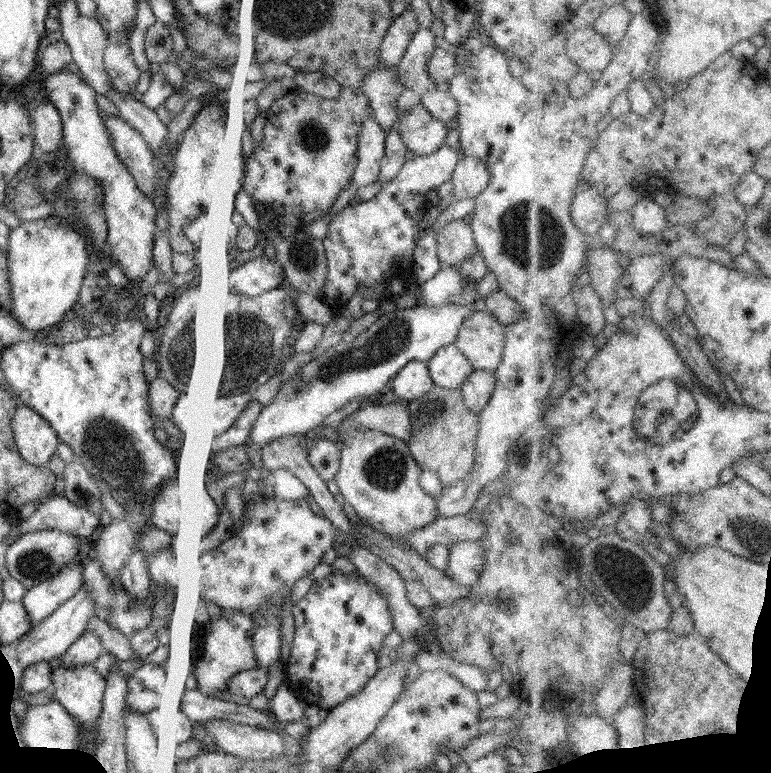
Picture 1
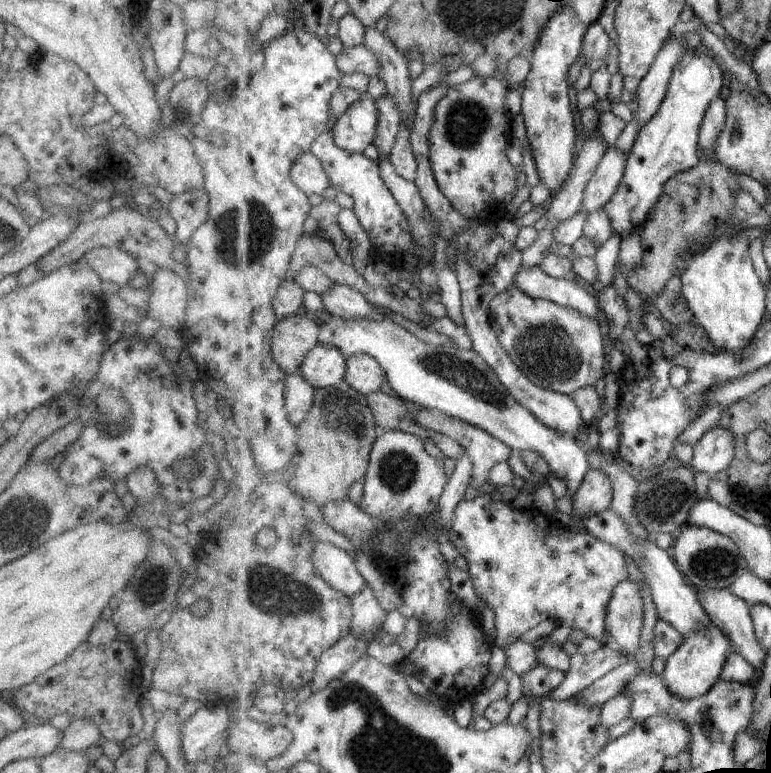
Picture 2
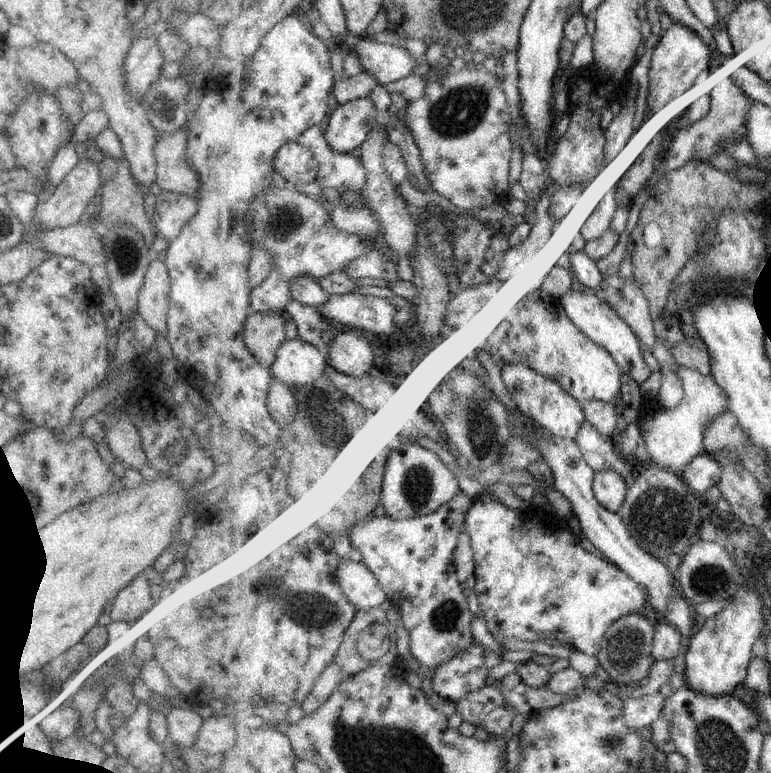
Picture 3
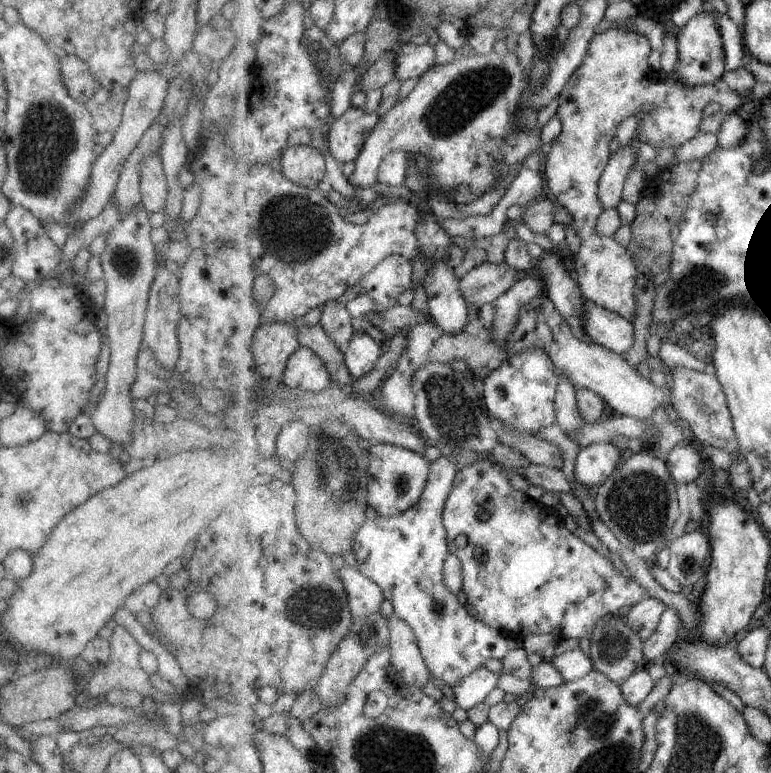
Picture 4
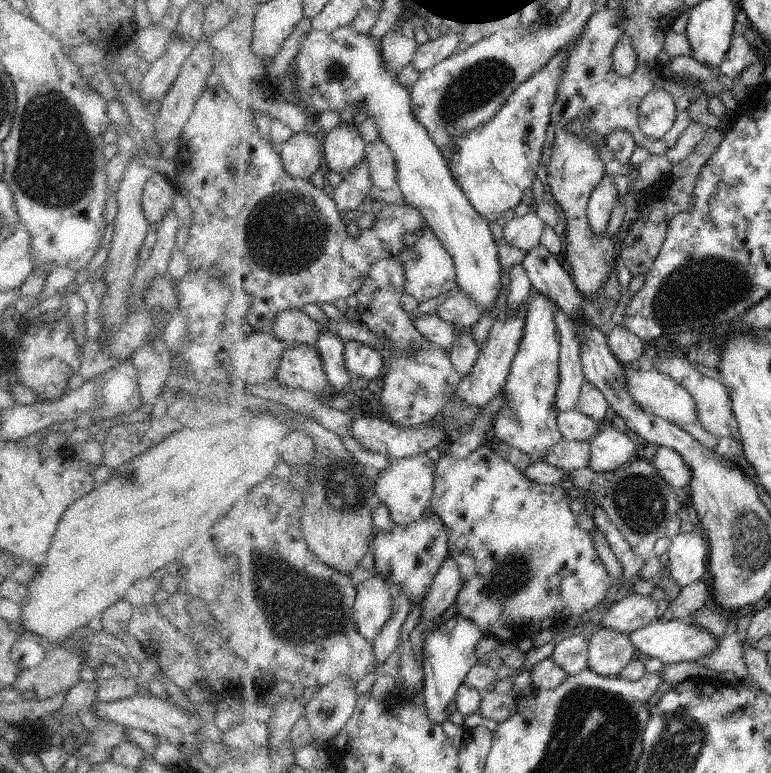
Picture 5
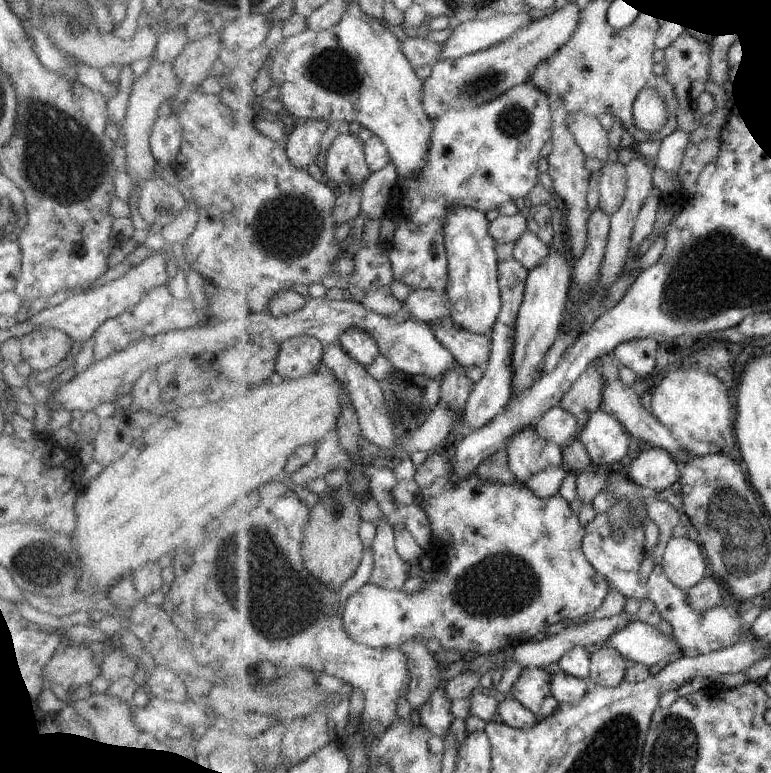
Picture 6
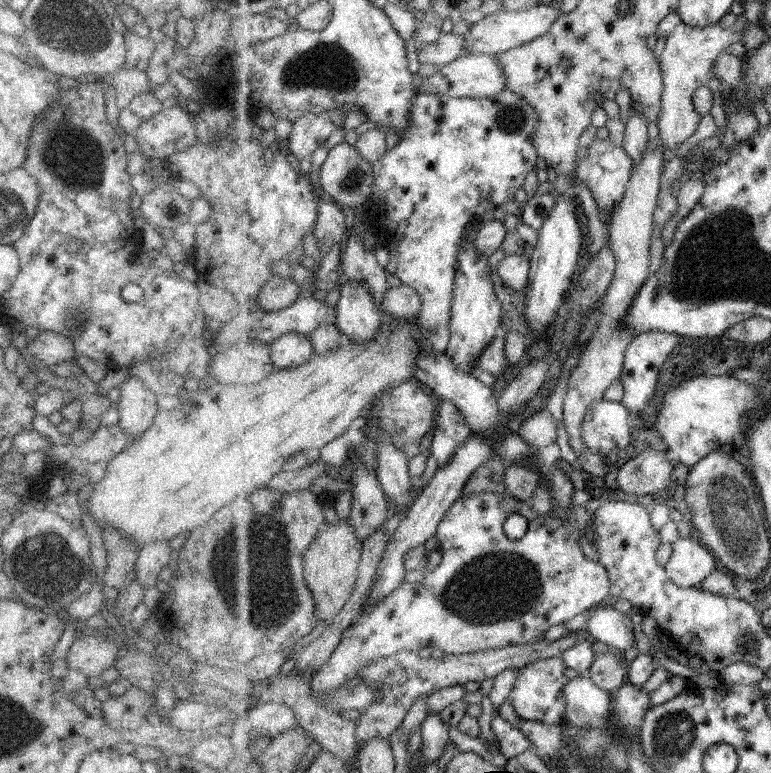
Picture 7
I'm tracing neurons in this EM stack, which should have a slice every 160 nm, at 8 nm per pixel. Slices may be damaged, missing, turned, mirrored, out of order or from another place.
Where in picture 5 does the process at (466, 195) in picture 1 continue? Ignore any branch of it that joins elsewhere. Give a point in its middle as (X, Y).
(302, 155)

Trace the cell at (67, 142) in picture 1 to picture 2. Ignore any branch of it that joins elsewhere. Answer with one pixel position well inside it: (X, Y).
(668, 145)

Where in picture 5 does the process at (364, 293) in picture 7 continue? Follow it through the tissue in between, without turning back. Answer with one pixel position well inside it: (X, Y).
(365, 361)

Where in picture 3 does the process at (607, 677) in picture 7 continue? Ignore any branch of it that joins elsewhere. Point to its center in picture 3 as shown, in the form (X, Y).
(626, 655)

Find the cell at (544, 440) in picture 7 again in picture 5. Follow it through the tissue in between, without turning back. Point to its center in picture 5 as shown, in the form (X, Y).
(575, 426)

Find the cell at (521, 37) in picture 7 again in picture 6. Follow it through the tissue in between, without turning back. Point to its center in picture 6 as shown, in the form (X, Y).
(473, 36)

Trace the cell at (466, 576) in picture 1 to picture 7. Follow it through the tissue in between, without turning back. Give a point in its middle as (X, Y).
(490, 592)

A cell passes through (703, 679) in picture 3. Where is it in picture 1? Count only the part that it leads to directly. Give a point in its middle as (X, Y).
(78, 689)

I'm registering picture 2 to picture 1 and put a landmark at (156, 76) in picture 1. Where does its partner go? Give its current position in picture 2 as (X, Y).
(608, 77)

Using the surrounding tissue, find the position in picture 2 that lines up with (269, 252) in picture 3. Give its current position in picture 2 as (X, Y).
(291, 259)

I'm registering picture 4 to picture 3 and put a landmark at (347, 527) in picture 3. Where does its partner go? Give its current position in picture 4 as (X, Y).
(334, 520)

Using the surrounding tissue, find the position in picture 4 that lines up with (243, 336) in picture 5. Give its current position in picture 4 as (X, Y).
(249, 330)

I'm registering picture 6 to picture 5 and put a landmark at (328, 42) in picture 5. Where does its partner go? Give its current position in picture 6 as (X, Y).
(329, 45)

